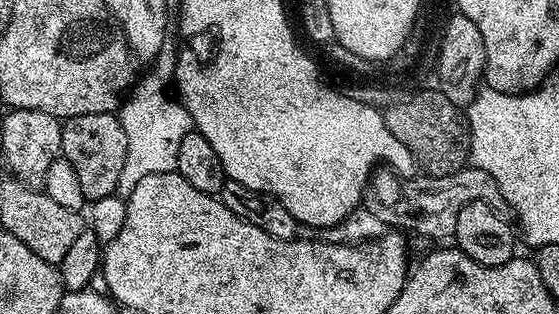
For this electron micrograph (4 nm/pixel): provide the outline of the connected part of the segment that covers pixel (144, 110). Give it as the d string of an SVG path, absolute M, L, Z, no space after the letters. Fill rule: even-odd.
M166 41L157 58L152 60L149 75L141 78L128 92L127 98L119 108L119 118L123 125L123 133L127 133L127 158L123 160L123 170L119 177L117 195L127 197L143 181L143 177L151 177L151 173L167 173L177 169L179 144L188 131L194 130L193 119L187 113L180 98L173 99L169 94L175 88L177 60L179 52L173 43Z

